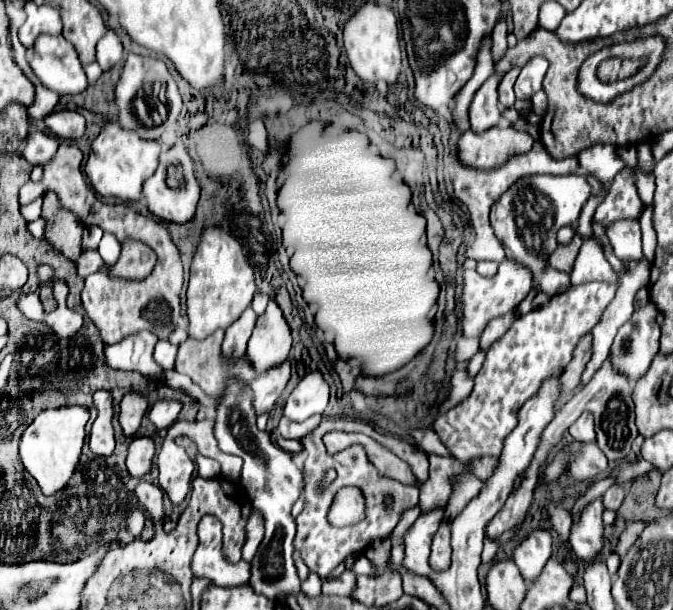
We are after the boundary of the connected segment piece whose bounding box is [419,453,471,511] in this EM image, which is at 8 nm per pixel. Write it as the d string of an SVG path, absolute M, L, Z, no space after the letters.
M429 455L429 479L421 485L421 497L419 497L419 505L421 511L439 507L439 505L447 505L449 495L451 495L451 487L449 487L449 477L455 473L465 473L471 471L467 469L463 463L451 459L451 457L443 457L443 455Z

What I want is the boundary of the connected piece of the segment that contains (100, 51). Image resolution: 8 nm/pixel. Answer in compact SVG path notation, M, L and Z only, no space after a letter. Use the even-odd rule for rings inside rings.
M107 31L101 41L97 43L97 63L101 65L103 71L109 71L117 61L121 61L123 57L123 47L121 47L121 39L117 37L115 31Z

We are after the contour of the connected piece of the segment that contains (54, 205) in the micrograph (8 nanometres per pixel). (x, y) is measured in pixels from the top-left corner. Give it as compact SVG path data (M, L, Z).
M48 192L48 203L43 203L41 215L47 219L47 241L75 261L83 250L84 226L79 217L61 207L54 192Z

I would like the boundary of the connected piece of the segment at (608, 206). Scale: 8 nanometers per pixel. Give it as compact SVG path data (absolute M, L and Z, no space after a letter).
M627 169L615 177L615 181L611 183L609 193L605 195L603 203L597 207L593 221L599 221L605 225L605 223L611 223L611 221L623 219L623 217L639 219L643 203L641 203L639 193L633 185L631 171L633 169Z

